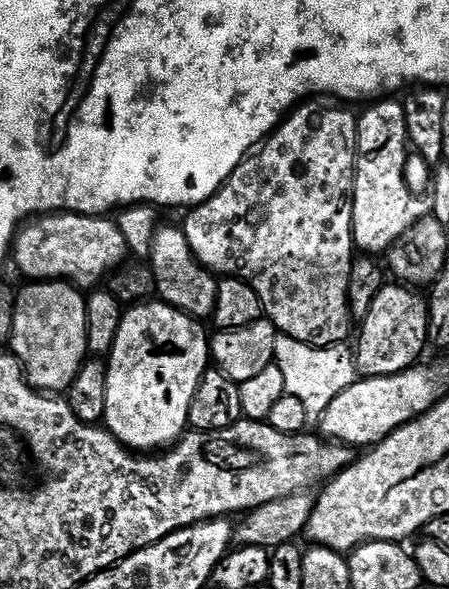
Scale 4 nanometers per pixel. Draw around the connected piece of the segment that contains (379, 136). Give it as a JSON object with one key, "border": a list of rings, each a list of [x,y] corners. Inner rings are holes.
{"border":[[[378,101],[358,115],[358,163],[354,167],[352,229],[355,248],[366,257],[382,257],[404,233],[432,211],[429,198],[421,199],[406,184],[406,118],[402,103]]]}

